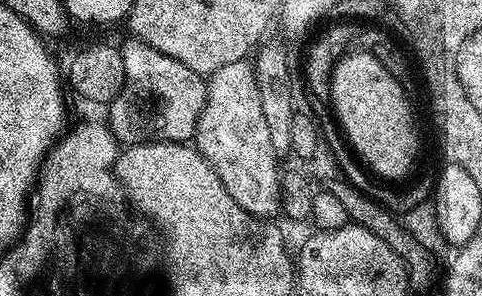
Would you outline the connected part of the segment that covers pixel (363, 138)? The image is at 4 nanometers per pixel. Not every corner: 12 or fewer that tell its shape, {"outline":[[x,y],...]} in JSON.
{"outline":[[368,49],[332,74],[352,151],[385,180],[412,160],[406,87]]}

